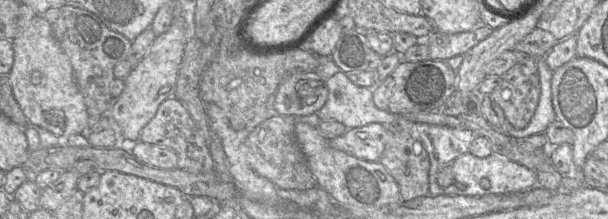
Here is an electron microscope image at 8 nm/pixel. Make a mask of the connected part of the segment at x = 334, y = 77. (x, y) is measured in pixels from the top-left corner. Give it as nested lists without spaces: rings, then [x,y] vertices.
[[[320,57],[320,64],[315,72],[324,81],[327,81],[327,101],[316,114],[296,117],[297,121],[317,127],[320,121],[336,120],[342,123],[347,129],[361,127],[371,123],[381,123],[385,126],[393,126],[395,124],[393,113],[380,110],[374,104],[372,88],[357,86],[351,82],[347,74],[340,70],[331,57]]]

